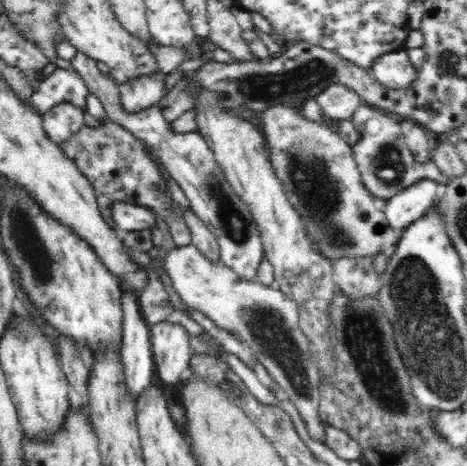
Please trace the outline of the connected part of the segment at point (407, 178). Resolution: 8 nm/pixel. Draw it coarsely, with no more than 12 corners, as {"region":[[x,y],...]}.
{"region":[[369,105],[352,124],[351,149],[362,183],[386,201],[426,177],[397,118]]}

